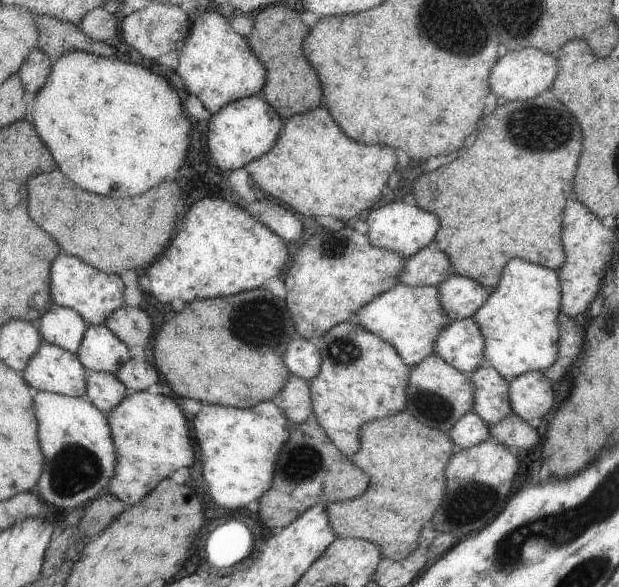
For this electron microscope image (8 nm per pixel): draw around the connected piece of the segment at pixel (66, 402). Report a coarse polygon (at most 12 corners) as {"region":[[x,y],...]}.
{"region":[[39,391],[39,495],[60,511],[107,493],[110,420],[85,396]]}

